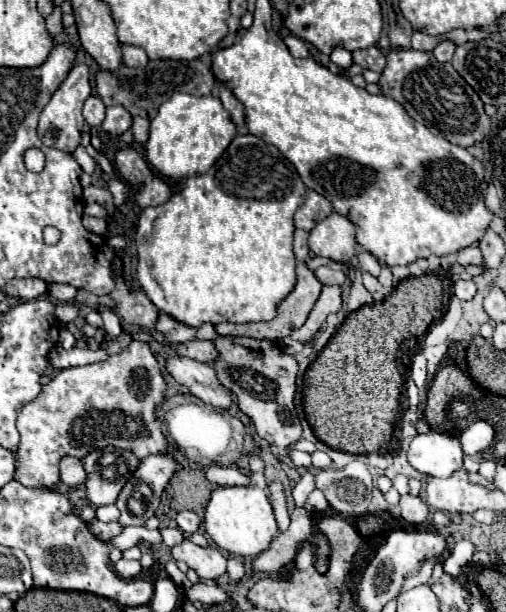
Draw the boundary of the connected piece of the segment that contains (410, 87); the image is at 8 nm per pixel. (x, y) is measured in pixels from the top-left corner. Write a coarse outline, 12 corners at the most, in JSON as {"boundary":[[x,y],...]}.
{"boundary":[[392,49],[378,85],[460,147],[490,131],[480,97],[432,53]]}

